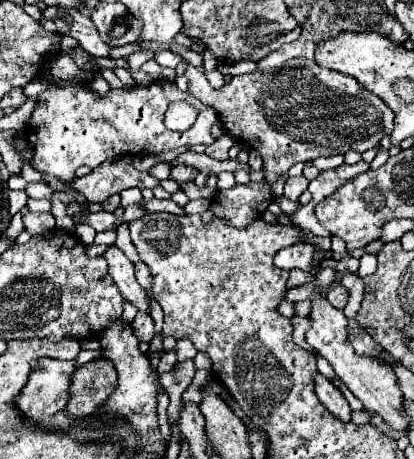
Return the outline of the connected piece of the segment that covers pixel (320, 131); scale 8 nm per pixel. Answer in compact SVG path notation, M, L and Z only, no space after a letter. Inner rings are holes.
M299 57L279 69L237 75L221 89L213 89L205 73L193 65L185 67L185 77L189 79L187 93L215 109L223 129L263 159L263 181L235 185L229 191L221 189L211 201L213 217L239 229L251 225L267 211L275 197L273 185L295 163L311 161L319 155L343 155L349 149L363 153L377 147L393 131L393 111L379 97L361 89L353 77L323 69L309 59Z

